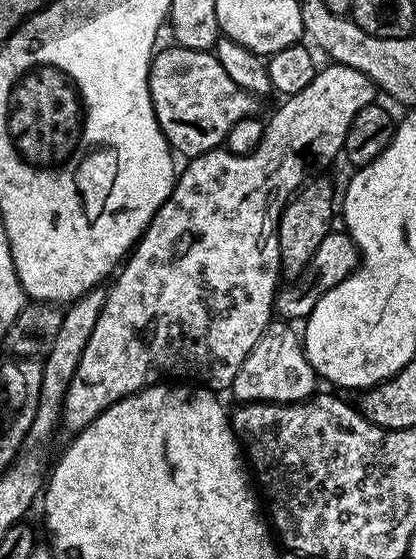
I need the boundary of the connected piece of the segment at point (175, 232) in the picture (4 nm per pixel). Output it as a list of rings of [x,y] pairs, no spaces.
[[[335,62],[327,66],[321,66],[317,70],[314,81],[310,81],[310,85],[306,85],[306,89],[302,89],[302,93],[289,95],[281,102],[284,104],[273,113],[272,120],[269,118],[265,122],[264,136],[258,149],[254,149],[254,153],[232,155],[226,149],[217,149],[207,151],[205,155],[199,155],[196,159],[188,159],[185,167],[183,164],[176,180],[175,189],[170,193],[166,202],[158,208],[156,216],[152,218],[152,224],[145,229],[140,237],[140,242],[127,256],[123,266],[119,268],[118,274],[115,276],[116,284],[107,288],[106,305],[102,305],[102,313],[98,317],[98,322],[94,324],[94,333],[90,333],[90,341],[86,341],[86,349],[82,349],[82,361],[78,361],[78,369],[74,369],[74,377],[70,377],[70,385],[66,389],[62,416],[62,427],[65,432],[67,430],[69,433],[83,431],[105,409],[117,403],[119,399],[143,391],[149,385],[159,384],[161,382],[160,374],[172,375],[177,371],[184,378],[181,380],[195,381],[217,393],[223,392],[223,387],[224,390],[231,388],[235,375],[242,369],[250,349],[254,349],[254,345],[258,345],[258,341],[263,337],[264,331],[274,315],[276,292],[282,279],[280,250],[278,249],[278,225],[285,205],[288,204],[288,200],[292,198],[293,194],[304,186],[306,182],[304,174],[308,171],[308,163],[324,163],[327,159],[332,159],[335,155],[339,156],[343,152],[346,132],[350,129],[350,121],[354,121],[358,109],[370,105],[378,95],[376,84],[358,69],[348,68],[344,64]]]

